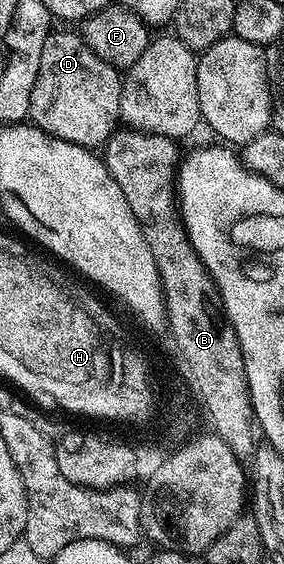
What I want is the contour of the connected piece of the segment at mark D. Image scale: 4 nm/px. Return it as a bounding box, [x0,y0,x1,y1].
[29,32,122,148]

